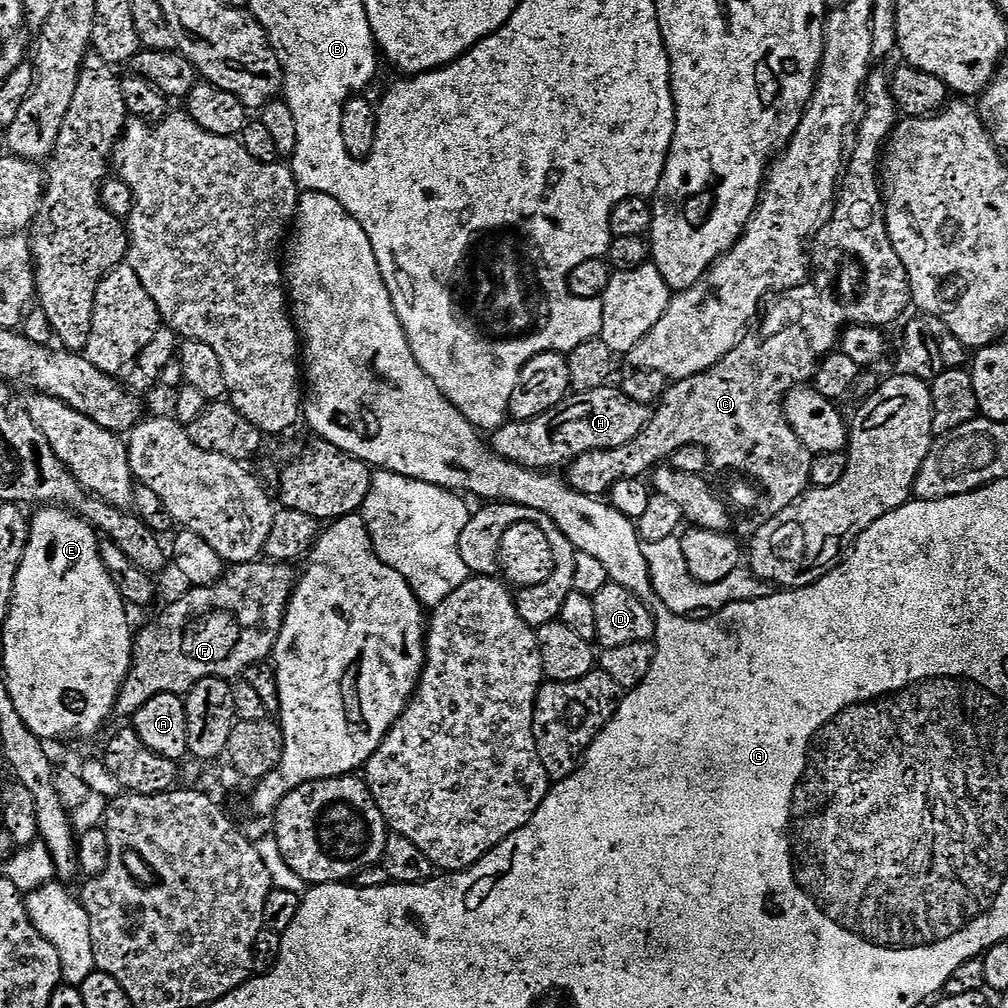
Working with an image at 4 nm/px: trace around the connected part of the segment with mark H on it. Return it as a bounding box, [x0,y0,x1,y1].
[491,386,649,470]

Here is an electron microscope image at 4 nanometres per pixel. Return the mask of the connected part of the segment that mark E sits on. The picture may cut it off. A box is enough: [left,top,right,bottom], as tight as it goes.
[2,506,134,742]

